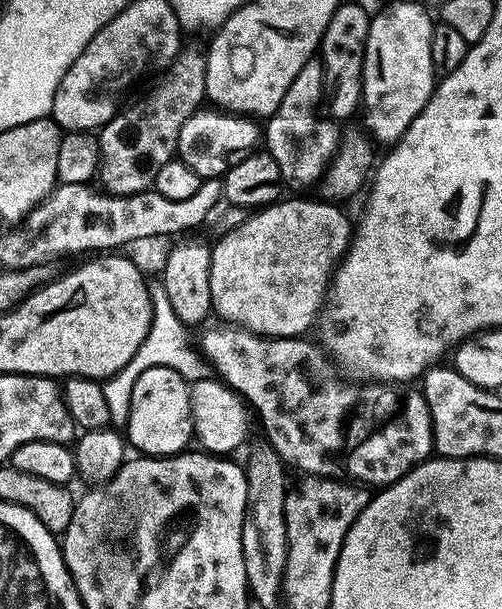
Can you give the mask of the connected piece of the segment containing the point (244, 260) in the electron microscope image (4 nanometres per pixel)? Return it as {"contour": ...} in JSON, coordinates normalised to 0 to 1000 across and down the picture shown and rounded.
{"contour":[[[564,325],[552,333],[540,333],[536,340],[524,340],[492,351],[482,365],[460,371],[458,381],[418,409],[418,473],[422,475],[422,511],[428,519],[436,517],[436,525],[468,537],[488,537],[492,544],[508,544],[514,550],[536,550],[550,557],[584,557],[612,548],[610,542],[624,534],[643,516],[653,498],[653,486],[661,473],[661,460],[667,455],[669,440],[687,424],[697,411],[701,391],[701,360],[679,346],[679,338],[657,330],[635,330],[625,327],[576,327]]]}

